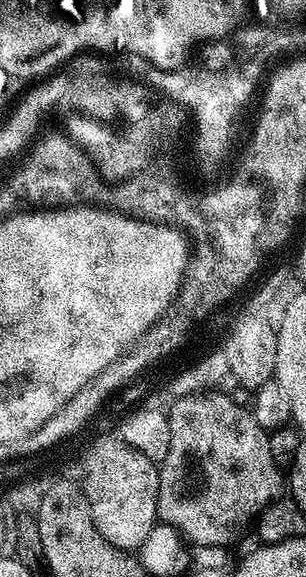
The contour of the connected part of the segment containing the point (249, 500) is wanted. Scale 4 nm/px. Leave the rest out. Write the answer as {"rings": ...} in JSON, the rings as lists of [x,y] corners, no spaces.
{"rings":[[[212,390],[194,393],[192,396],[186,396],[180,401],[174,402],[167,414],[168,421],[170,422],[170,450],[166,454],[166,458],[159,461],[158,464],[160,481],[158,482],[158,506],[156,507],[156,515],[163,523],[177,528],[185,541],[191,542],[193,545],[199,547],[231,545],[231,540],[235,538],[236,531],[247,520],[248,523],[255,521],[263,508],[270,506],[275,500],[281,499],[282,493],[286,488],[285,473],[282,471],[281,465],[277,464],[274,454],[270,454],[268,432],[258,426],[258,422],[252,417],[251,411],[245,405],[243,408],[242,405],[235,404],[230,397],[223,396],[220,392],[212,392]]]}

